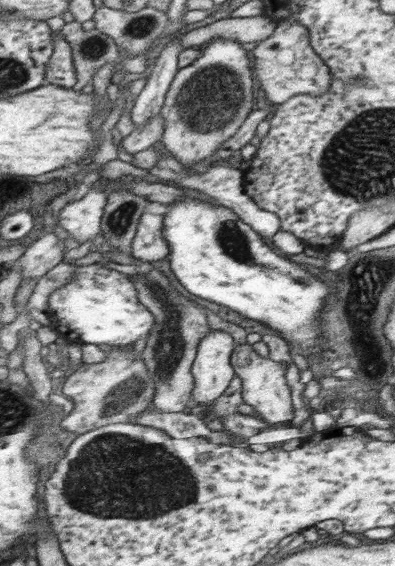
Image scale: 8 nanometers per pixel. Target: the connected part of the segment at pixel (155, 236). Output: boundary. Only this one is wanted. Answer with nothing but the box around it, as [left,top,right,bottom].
[132,213,172,263]

